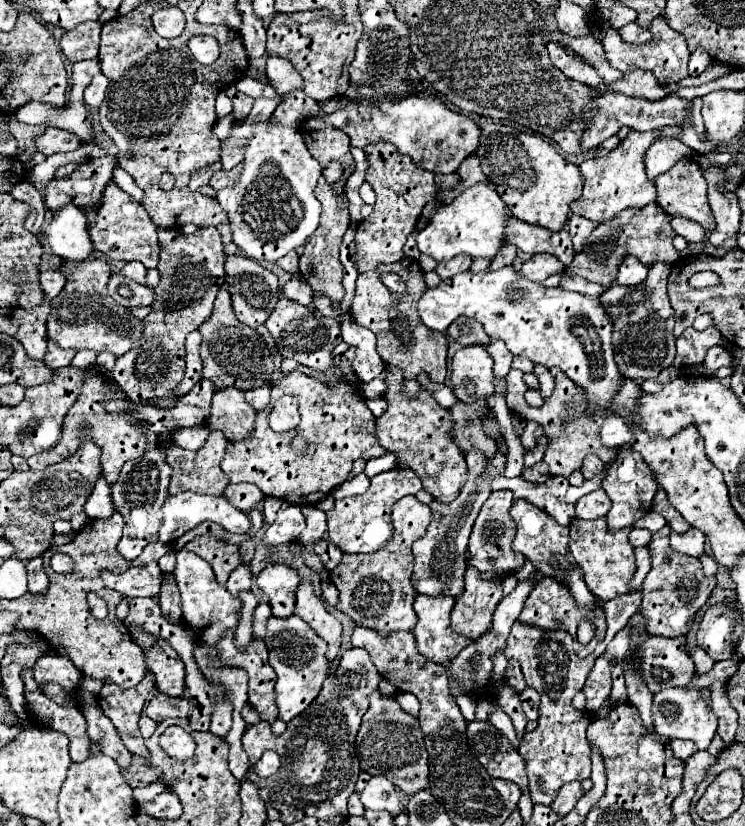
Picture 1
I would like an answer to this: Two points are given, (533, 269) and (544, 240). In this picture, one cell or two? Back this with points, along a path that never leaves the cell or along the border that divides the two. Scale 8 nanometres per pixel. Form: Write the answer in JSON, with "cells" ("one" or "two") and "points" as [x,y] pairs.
{"cells":"two","points":[[526,257],[539,253],[553,254],[554,256],[557,256],[560,259],[560,262],[565,267]]}

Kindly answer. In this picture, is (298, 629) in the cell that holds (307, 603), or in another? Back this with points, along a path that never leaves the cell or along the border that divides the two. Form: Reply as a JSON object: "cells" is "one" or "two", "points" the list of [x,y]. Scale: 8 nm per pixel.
{"cells":"two","points":[[294,613],[296,616],[303,618],[311,626],[311,629],[315,630],[316,634],[319,634],[320,638],[327,642],[327,657],[331,661]]}

